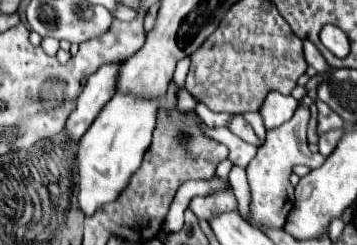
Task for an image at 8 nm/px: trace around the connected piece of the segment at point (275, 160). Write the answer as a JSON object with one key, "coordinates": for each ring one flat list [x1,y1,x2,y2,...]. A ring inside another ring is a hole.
{"coordinates":[[295,87,293,97,299,101,299,107,287,123,283,123,277,129,267,131,267,141,265,145,257,151,257,155,251,159,247,165,247,177,251,185,251,217,257,223,273,225,273,227,283,227,289,211,293,209,295,201,293,185,289,183,289,175,295,165,307,165,307,167,319,167,325,163,325,157,319,153,311,153,309,157,309,147,307,147,307,123,309,123,309,107,305,107,301,101,307,95,305,87]]}

